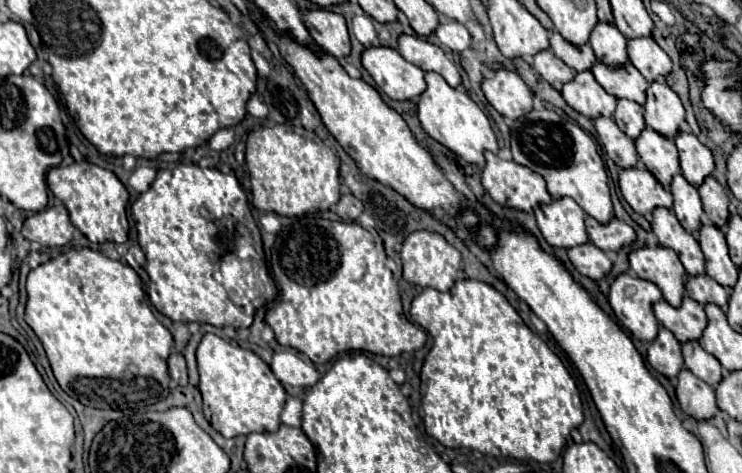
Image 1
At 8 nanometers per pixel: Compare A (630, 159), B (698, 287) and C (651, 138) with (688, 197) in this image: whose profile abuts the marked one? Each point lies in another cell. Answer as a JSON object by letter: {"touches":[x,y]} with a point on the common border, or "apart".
{"A":"apart","B":"apart","C":{"touches":[672,180]}}

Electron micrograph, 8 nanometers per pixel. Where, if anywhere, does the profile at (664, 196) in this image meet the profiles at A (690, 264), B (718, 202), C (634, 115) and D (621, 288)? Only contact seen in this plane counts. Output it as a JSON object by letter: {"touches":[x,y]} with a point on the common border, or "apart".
{"A":{"touches":[658,208]},"B":"apart","C":"apart","D":"apart"}

